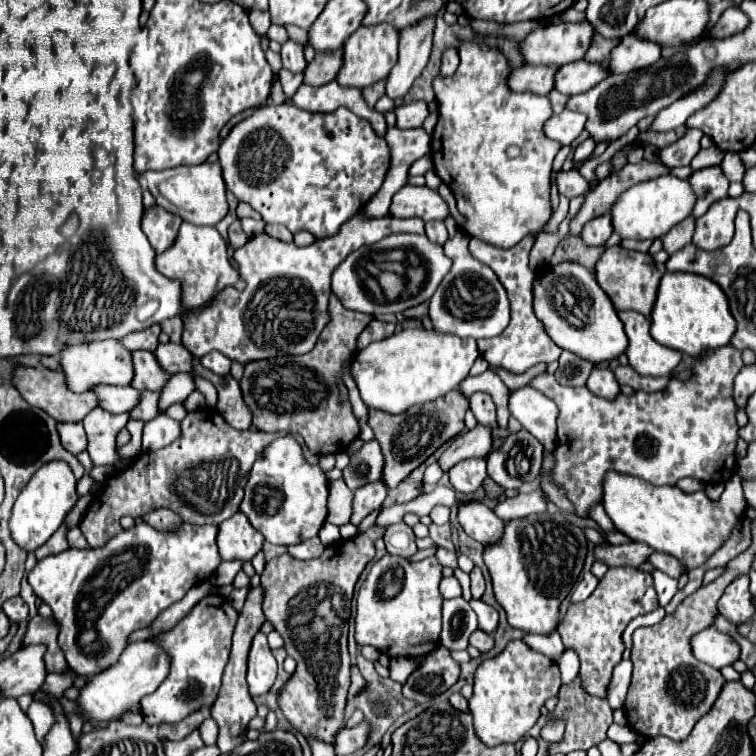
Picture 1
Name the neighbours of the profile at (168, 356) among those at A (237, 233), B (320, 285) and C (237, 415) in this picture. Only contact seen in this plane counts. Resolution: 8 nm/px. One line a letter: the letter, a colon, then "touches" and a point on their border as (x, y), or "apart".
A: apart
B: touches (187, 349)
C: touches (192, 366)

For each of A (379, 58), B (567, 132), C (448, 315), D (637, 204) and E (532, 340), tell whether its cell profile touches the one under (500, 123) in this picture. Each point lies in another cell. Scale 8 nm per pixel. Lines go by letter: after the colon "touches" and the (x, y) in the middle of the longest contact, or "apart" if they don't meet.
A: apart
B: touches (546, 135)
C: touches (463, 233)
D: apart
E: touches (497, 245)

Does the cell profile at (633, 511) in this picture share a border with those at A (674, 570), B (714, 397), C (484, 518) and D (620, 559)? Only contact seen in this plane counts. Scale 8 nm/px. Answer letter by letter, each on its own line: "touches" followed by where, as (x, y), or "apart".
A: touches (674, 557)
B: touches (630, 475)
C: apart
D: touches (645, 544)

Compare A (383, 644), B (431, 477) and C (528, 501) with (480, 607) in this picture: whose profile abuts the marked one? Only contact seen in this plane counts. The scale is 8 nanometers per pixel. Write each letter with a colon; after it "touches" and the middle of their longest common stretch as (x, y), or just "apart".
A: apart
B: apart
C: apart

